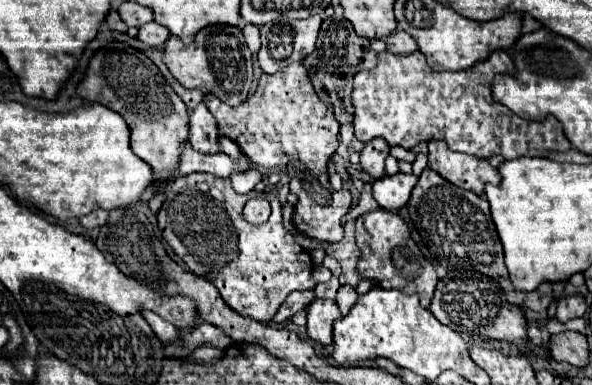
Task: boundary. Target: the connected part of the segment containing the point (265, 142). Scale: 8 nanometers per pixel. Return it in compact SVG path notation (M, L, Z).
M301 62L289 64L271 76L263 74L257 92L241 106L231 108L217 100L213 94L205 96L205 106L217 118L223 136L237 142L253 164L283 170L287 176L291 176L291 192L299 196L293 212L293 224L301 234L329 244L343 240L341 216L349 212L351 196L331 196L333 188L329 184L327 170L325 166L319 168L315 164L315 150L337 150L339 128L311 126L309 120L333 120L335 114L333 108L315 94Z

